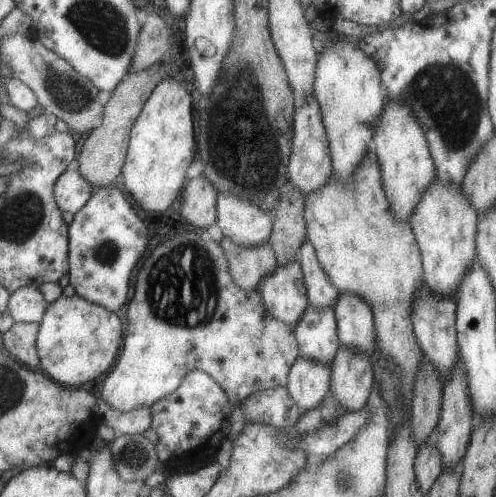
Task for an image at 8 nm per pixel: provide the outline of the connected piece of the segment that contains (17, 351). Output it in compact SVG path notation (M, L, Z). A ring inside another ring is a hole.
M14 322L5 330L1 342L8 354L27 368L37 368L39 357L35 348L38 325L35 323Z

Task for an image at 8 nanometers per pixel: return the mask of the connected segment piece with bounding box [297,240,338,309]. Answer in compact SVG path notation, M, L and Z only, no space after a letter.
M303 240L298 248L297 260L302 270L306 297L310 306L315 308L333 308L338 290L329 282L323 268L319 266L313 246Z

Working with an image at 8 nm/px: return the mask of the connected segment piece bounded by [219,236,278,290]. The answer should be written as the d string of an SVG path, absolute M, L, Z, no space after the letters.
M223 236L219 242L228 262L229 274L241 290L256 290L257 284L277 266L269 242L261 246L237 246Z

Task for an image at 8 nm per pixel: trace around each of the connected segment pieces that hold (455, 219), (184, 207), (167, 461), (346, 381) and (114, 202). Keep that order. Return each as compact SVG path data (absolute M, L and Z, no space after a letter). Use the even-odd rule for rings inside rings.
M435 178L419 198L413 214L409 216L409 224L420 252L423 280L427 288L439 296L455 297L465 272L476 256L476 212L467 202L461 186L443 186Z
M195 176L186 180L181 192L180 210L181 216L195 228L201 228L205 231L211 224L216 224L216 189L203 178Z
M187 372L171 394L159 398L149 408L150 427L157 435L157 457L165 471L178 473L193 469L203 460L214 460L219 442L230 436L230 413L233 406L227 402L225 392L206 372Z
M339 344L330 368L330 390L335 402L349 413L363 408L371 394L373 371L369 357Z
M114 185L95 188L83 208L79 208L68 224L68 284L77 296L91 304L99 304L109 312L119 313L129 296L129 284L137 262L147 248L149 232L123 192Z

